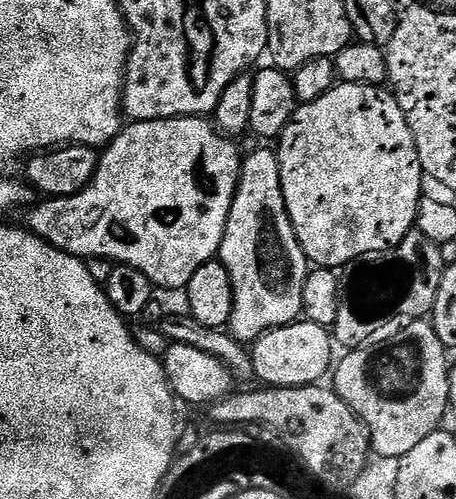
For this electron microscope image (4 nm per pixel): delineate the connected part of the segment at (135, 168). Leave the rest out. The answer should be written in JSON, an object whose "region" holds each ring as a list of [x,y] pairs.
{"region":[[[207,116],[199,117],[171,117],[170,119],[158,119],[157,121],[134,121],[125,124],[120,134],[100,153],[100,166],[94,175],[94,179],[81,193],[72,197],[53,197],[45,200],[45,205],[40,205],[26,221],[27,228],[36,233],[46,243],[58,247],[63,253],[69,253],[81,259],[89,257],[105,257],[106,260],[138,267],[142,275],[152,280],[153,286],[164,289],[187,290],[190,279],[194,279],[194,271],[202,267],[206,262],[213,260],[220,252],[220,244],[224,242],[226,223],[230,219],[232,204],[236,198],[236,189],[240,185],[240,167],[242,164],[242,152],[233,138],[223,134]]]}

